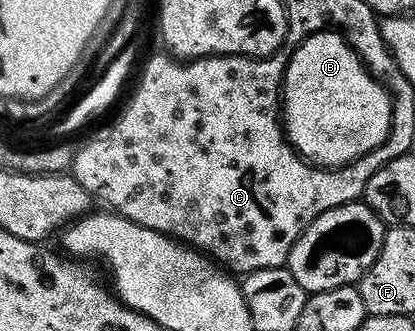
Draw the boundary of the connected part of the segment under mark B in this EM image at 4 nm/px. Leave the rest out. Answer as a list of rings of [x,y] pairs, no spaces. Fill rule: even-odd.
[[[329,34],[309,36],[303,38],[297,50],[289,50],[289,84],[281,86],[279,126],[291,146],[307,164],[313,164],[315,170],[325,174],[339,174],[341,170],[369,160],[369,156],[379,152],[393,134],[391,118],[397,104],[399,94],[395,92],[395,88],[373,72],[363,56],[363,50],[347,42],[347,38],[337,38]],[[347,98],[351,102],[359,102],[360,110],[339,110],[346,104]]]

